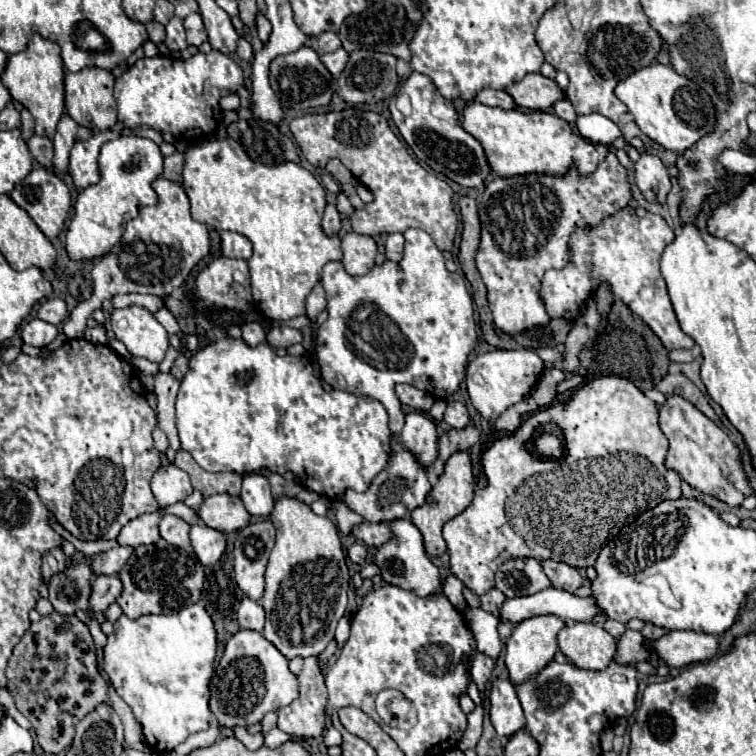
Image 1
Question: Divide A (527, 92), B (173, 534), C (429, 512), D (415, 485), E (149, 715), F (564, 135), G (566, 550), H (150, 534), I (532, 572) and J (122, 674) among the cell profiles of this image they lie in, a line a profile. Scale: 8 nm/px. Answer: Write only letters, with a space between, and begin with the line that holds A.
A
B
C
D
E J
F
G
H
I

